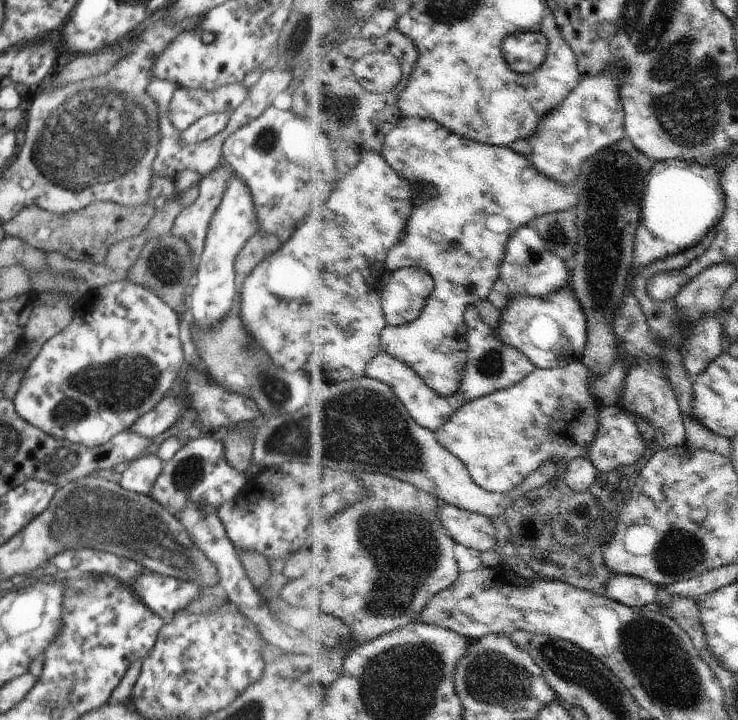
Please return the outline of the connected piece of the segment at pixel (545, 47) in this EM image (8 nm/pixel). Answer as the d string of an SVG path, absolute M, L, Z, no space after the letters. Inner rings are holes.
M519 33L509 36L505 43L505 54L510 69L518 74L538 72L550 54L548 36L542 33Z

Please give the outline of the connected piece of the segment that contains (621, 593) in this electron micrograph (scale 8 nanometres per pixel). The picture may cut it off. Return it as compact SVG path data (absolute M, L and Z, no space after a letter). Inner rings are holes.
M618 575L608 586L608 597L634 608L657 602L658 584L642 576Z

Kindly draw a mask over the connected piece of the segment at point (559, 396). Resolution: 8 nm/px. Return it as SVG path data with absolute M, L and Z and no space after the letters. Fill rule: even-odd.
M576 363L568 368L558 370L540 369L528 376L524 382L491 396L470 402L454 416L451 422L436 431L440 444L460 458L473 474L474 480L483 488L494 493L511 493L520 490L522 484L550 458L564 458L564 470L560 472L557 483L563 484L574 460L582 456L590 456L590 446L598 438L598 430L602 430L600 410L606 408L594 394L594 380L602 376L594 374L588 364Z

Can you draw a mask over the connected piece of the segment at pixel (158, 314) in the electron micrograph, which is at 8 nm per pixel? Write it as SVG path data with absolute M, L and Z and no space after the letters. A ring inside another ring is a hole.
M129 279L116 281L97 290L87 292L74 306L72 323L67 328L64 328L62 332L58 332L53 338L50 338L42 346L40 353L32 360L30 366L25 369L20 388L13 401L16 413L22 420L35 428L40 428L48 436L68 440L88 448L100 447L116 436L116 434L129 431L140 416L144 416L150 410L154 410L156 404L159 404L167 396L168 390L170 390L178 376L178 372L180 372L180 368L185 362L179 338L180 321L181 319L177 314L156 294L147 290L144 286L131 282Z

